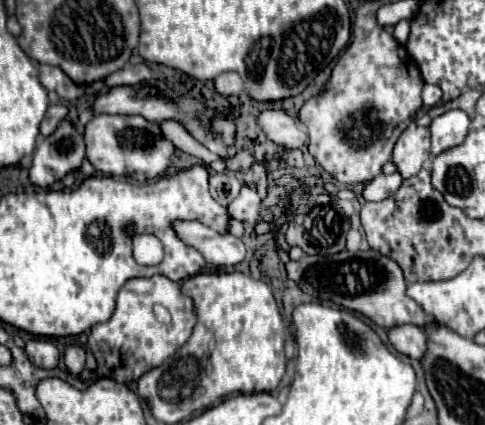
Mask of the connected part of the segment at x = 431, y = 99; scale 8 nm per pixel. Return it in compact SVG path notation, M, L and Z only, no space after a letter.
M424 85L422 99L424 99L424 105L428 105L428 107L440 103L440 99L442 99L442 91L440 91L440 87L438 87L438 85Z

